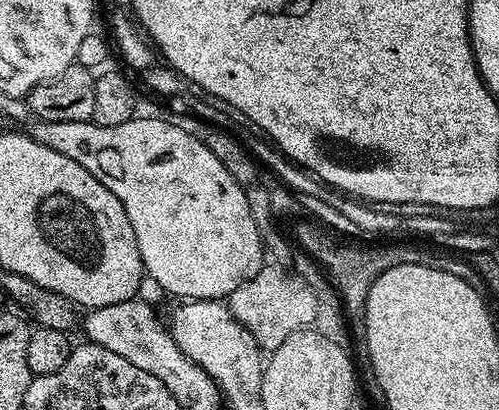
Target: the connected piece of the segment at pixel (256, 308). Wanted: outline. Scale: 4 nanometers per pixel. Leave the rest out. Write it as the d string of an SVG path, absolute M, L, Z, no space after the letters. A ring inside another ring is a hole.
M263 265L251 281L243 281L239 289L227 296L229 312L255 337L262 352L272 353L291 337L291 333L303 331L314 326L317 319L317 295L297 275L284 271L281 267Z

